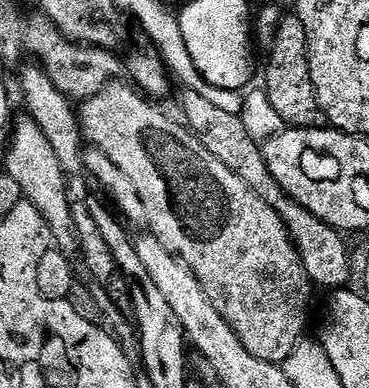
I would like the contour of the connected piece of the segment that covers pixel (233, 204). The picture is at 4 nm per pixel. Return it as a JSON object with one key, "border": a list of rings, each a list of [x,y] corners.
{"border":[[[120,80],[114,81],[106,88],[102,88],[102,92],[98,92],[92,98],[85,98],[79,103],[78,117],[83,141],[91,144],[97,150],[106,152],[106,156],[110,156],[110,160],[114,160],[114,164],[118,164],[118,168],[122,168],[122,172],[126,172],[130,184],[134,184],[134,188],[138,188],[138,196],[142,196],[142,204],[146,208],[144,221],[147,229],[152,229],[149,230],[151,237],[158,239],[171,254],[175,254],[181,262],[186,263],[190,272],[194,272],[194,276],[202,284],[206,296],[210,296],[210,304],[214,304],[214,308],[218,308],[218,316],[222,316],[222,320],[226,320],[226,324],[230,324],[230,328],[234,328],[238,340],[242,340],[242,348],[246,348],[246,352],[250,352],[250,356],[254,356],[258,360],[283,364],[290,356],[290,352],[294,352],[294,348],[305,337],[304,329],[308,326],[308,290],[310,291],[308,273],[304,271],[304,265],[300,263],[300,257],[296,246],[292,243],[292,237],[288,234],[288,229],[285,228],[278,212],[274,212],[274,208],[270,208],[270,204],[266,204],[266,200],[262,200],[262,196],[255,194],[242,179],[234,176],[234,172],[230,172],[230,168],[226,168],[226,164],[222,164],[222,160],[210,156],[210,152],[206,152],[206,148],[202,148],[202,144],[192,135],[192,131],[183,121],[175,122],[170,115],[163,114],[156,107],[159,105],[145,97],[139,89],[133,88],[131,85],[123,86],[124,84]]]}

